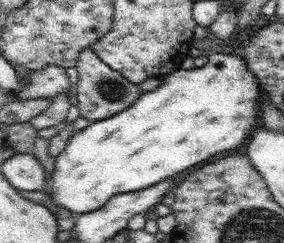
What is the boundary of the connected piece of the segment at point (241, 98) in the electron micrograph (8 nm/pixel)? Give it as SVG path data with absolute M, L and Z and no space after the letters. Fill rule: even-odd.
M213 52L207 54L208 62L192 70L176 70L164 76L163 83L152 91L142 93L127 110L111 118L94 121L90 126L75 131L64 150L55 156L54 171L46 178L47 194L57 206L71 211L75 216L98 210L116 194L131 193L194 166L218 152L240 146L248 140L250 130L258 120L258 94L260 82L248 70L241 53Z

